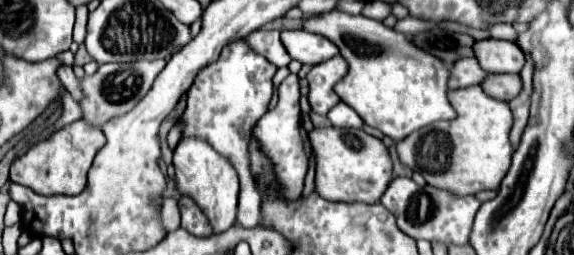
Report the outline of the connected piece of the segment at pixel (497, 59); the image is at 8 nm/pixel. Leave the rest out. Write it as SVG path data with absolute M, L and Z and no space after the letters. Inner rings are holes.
M487 38L481 42L477 40L477 44L473 44L473 52L481 68L485 68L485 72L489 74L519 72L525 64L523 50L507 40L495 40L495 38Z

